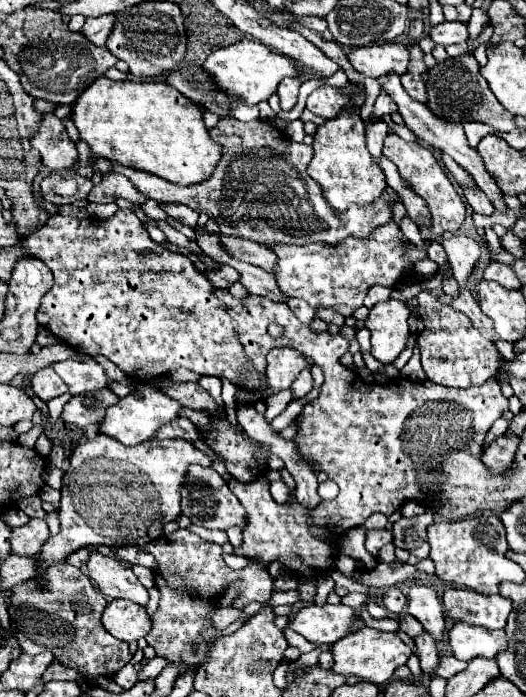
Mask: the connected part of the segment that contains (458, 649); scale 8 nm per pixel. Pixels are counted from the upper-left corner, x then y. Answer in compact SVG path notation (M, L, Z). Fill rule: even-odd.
M459 622L449 630L449 642L453 656L459 660L497 658L497 654L507 646L507 634L505 630L489 630Z

